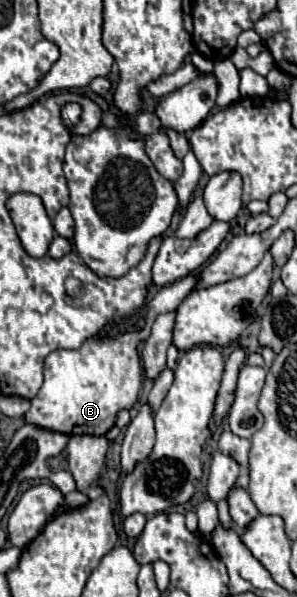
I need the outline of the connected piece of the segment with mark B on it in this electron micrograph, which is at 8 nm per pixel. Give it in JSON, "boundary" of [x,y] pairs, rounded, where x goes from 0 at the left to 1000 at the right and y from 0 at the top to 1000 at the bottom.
{"boundary":[[[646,457],[579,477],[545,481],[492,514],[485,528],[485,544],[451,554],[451,558],[418,558],[418,564],[343,564],[343,568],[296,568],[269,585],[189,585],[155,598],[148,608],[148,645],[128,655],[128,662],[101,672],[101,685],[81,695],[81,705],[101,712],[121,712],[135,719],[215,725],[215,729],[357,729],[384,712],[391,712],[391,695],[404,685],[444,685],[444,678],[465,668],[471,648],[478,648],[478,618],[471,618],[471,601],[465,601],[465,575],[495,570],[519,544],[519,528],[532,521],[586,521],[613,501],[653,487],[653,467],[667,467],[667,457]]]}

